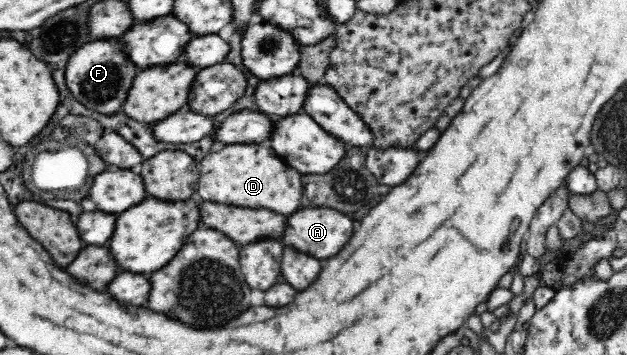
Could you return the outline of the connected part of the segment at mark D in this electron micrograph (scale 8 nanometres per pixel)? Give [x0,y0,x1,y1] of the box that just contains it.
[198,143,301,215]

